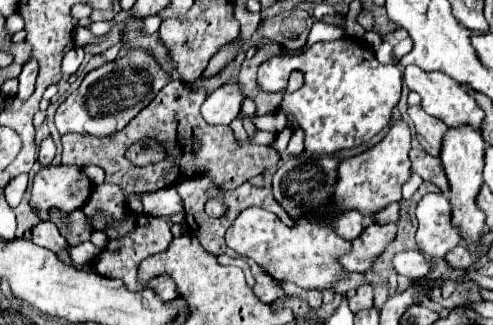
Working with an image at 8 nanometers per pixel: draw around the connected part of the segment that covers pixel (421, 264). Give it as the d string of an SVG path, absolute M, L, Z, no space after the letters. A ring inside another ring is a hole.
M403 251L391 257L391 267L407 279L417 279L429 273L429 259L421 251Z

